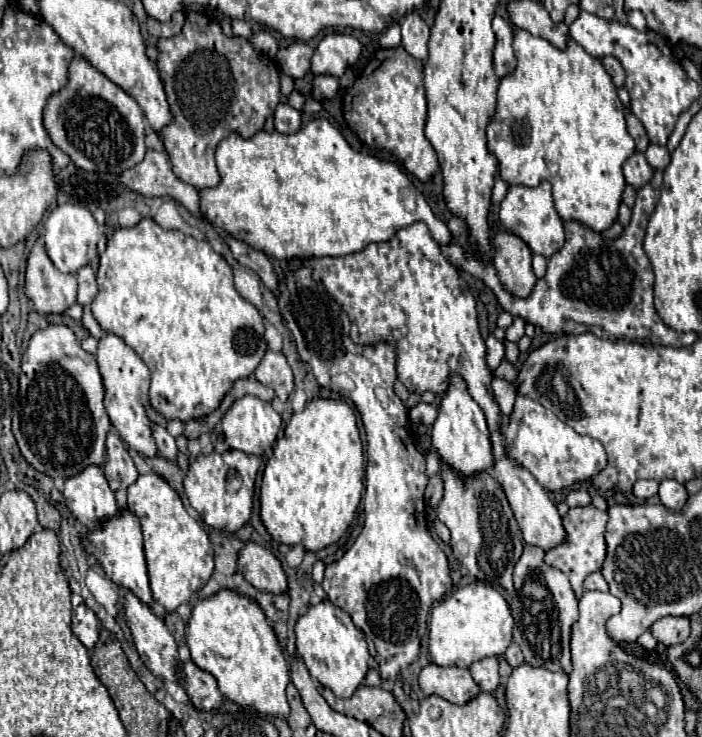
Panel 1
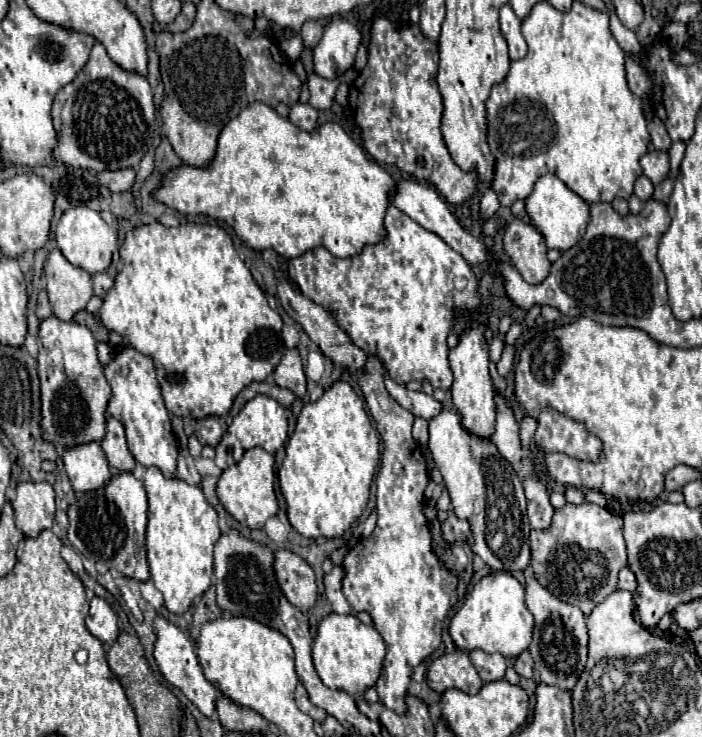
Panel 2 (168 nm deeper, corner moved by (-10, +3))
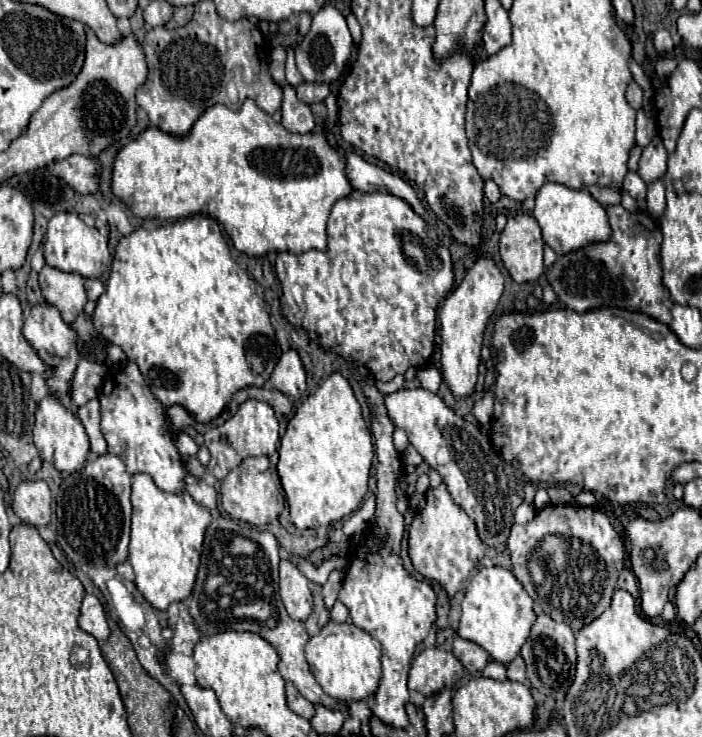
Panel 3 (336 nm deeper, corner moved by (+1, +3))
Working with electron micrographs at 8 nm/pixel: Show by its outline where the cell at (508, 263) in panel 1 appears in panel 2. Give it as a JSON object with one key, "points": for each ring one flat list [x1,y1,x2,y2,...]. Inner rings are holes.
{"points":[[512,220,504,230,504,250,528,284,540,284,548,276,546,244,532,224]]}

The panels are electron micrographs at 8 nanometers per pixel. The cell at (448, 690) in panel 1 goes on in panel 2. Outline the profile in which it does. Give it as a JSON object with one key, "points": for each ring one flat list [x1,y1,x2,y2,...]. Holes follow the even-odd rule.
{"points":[[458,652,436,658,428,668,426,680,428,680,428,686,438,694,450,688,462,690,466,694,476,694,484,684,474,664,470,662,468,654,458,654]]}

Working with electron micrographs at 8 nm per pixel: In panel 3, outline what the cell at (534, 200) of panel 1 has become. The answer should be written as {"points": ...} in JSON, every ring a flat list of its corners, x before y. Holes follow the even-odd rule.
{"points":[[545,184,535,196,533,216,543,230,545,244,549,244,557,254,569,254,589,244,607,242,611,236,605,206,599,204,587,190,571,190,561,184]]}

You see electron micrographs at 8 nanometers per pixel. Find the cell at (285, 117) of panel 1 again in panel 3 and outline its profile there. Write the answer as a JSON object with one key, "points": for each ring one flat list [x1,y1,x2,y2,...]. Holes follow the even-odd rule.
{"points":[[289,84,283,88,281,114,283,114,283,122,281,122,281,124,283,124,289,132,309,134,309,132,313,132,313,128,315,128,313,114,311,114,311,110,309,110,309,106,297,100,295,88,289,86]]}

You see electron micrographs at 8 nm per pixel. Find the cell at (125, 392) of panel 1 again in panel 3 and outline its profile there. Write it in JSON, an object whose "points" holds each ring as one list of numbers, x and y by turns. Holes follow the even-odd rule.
{"points":[[129,362,121,372,111,374,101,392,101,432,107,442,107,452,117,454,125,460,129,474,145,472,155,484,165,492,183,492,185,490,185,466,175,448,175,440,169,432,169,424,165,420,165,408,159,400,155,400,153,392,145,384,137,364]]}

